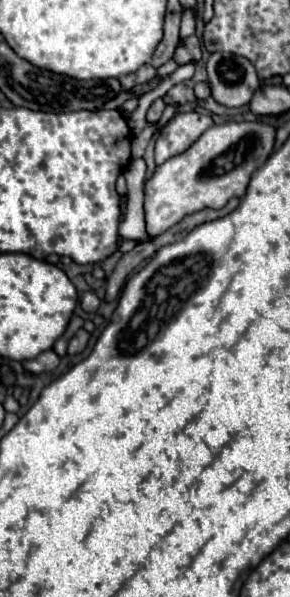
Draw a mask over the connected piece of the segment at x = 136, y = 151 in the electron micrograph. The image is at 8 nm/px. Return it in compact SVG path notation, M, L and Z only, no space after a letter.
M147 123L146 128L138 134L135 135L132 139L132 146L131 146L131 158L143 157L146 145L149 144L152 136L156 132L157 124L155 123Z

